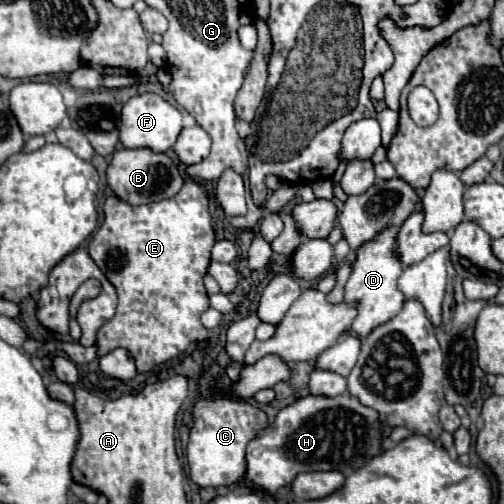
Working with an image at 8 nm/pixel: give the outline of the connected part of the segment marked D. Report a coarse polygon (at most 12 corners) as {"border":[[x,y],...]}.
{"border":[[399,227],[357,249],[345,301],[359,337],[401,311]]}

